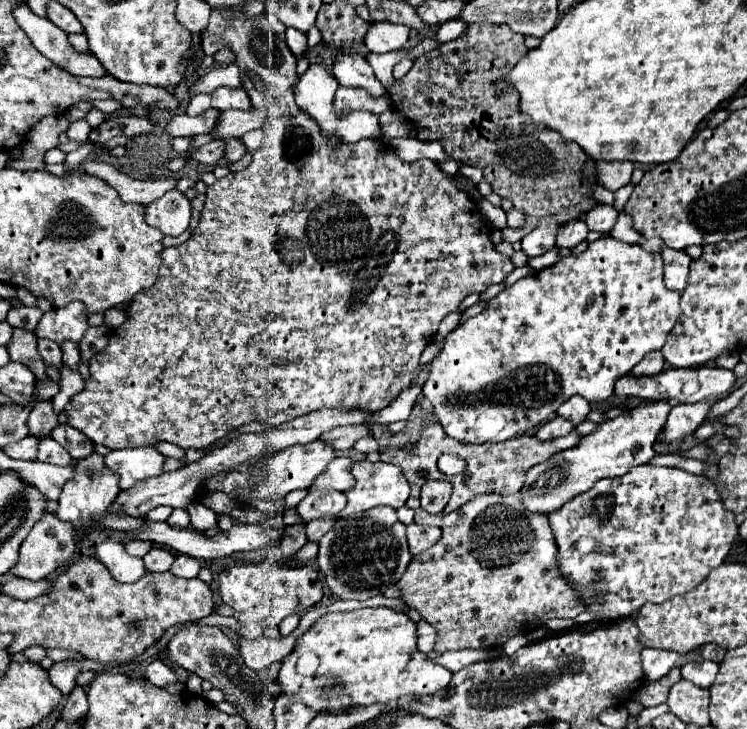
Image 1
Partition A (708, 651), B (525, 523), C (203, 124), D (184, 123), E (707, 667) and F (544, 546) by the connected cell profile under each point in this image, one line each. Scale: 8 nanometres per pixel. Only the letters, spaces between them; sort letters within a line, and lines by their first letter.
A
B F
C D
E

